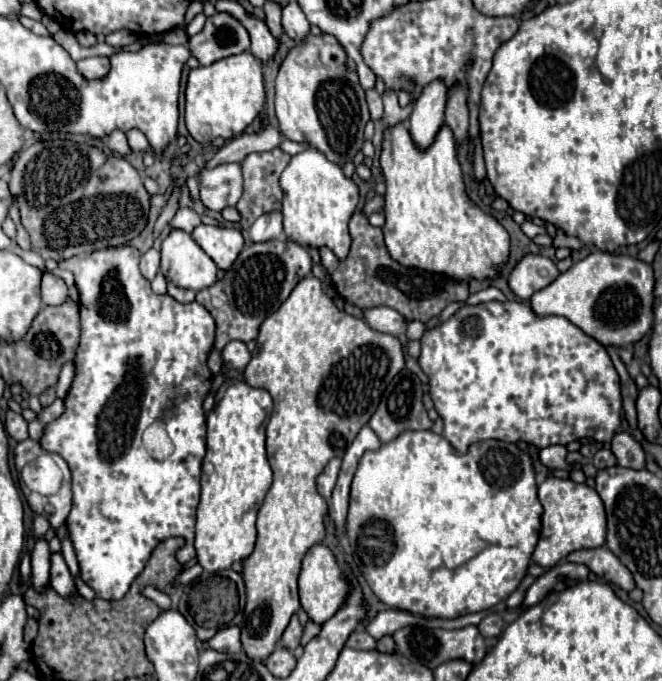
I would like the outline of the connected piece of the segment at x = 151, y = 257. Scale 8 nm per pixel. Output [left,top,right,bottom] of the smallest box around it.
[140,248,160,280]

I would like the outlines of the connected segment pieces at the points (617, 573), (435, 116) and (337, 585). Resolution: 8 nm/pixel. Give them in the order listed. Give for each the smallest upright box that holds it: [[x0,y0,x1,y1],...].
[[566,546,636,592],[410,80,448,148],[298,544,350,624]]

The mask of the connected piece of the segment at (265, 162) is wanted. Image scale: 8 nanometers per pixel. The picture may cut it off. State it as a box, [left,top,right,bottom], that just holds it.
[236,148,290,230]

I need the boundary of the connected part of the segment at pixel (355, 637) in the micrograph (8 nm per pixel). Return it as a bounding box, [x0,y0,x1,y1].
[346,630,376,650]

